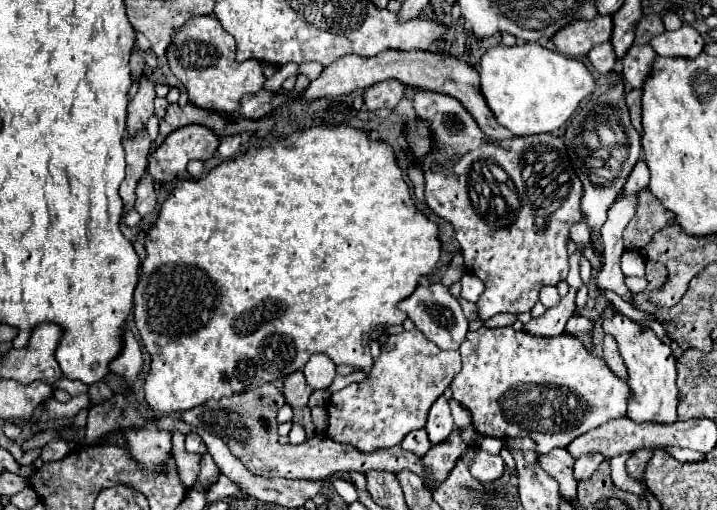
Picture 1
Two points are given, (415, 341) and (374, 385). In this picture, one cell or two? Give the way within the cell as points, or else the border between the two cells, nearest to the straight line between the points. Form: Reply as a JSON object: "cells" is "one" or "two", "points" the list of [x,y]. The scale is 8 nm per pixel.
{"cells":"one","points":[[393,362]]}

